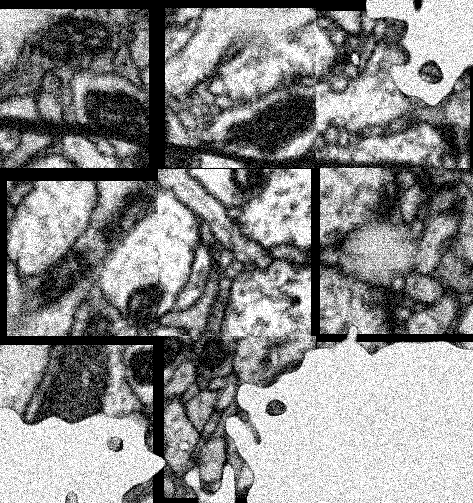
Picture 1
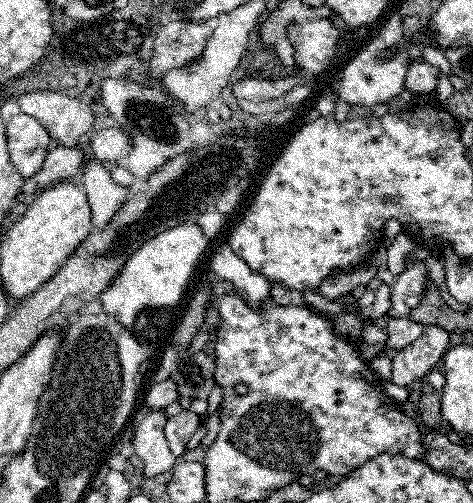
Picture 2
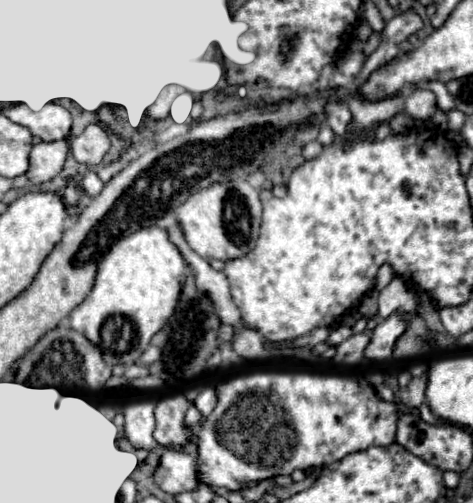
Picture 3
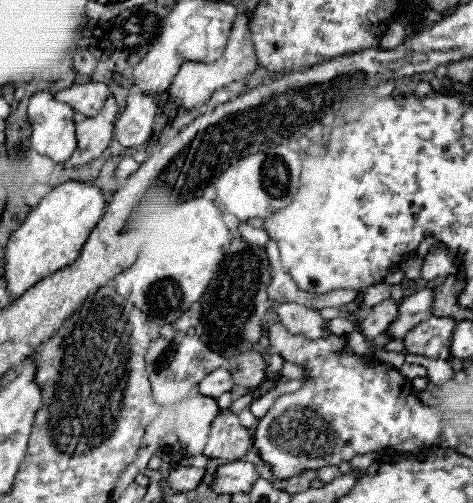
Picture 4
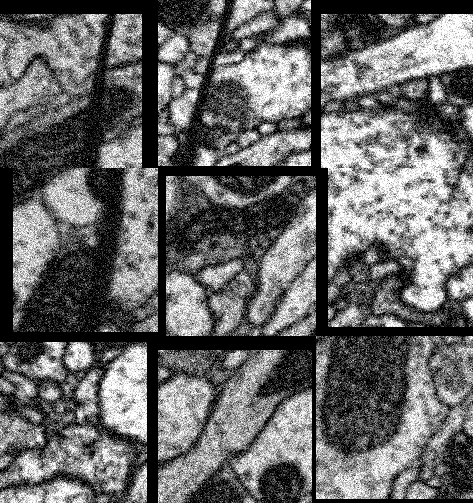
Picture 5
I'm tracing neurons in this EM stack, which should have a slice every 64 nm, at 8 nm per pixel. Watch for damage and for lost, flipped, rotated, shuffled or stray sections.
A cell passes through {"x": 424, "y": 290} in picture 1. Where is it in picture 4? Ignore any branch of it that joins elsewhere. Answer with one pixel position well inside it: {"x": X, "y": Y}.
{"x": 432, "y": 338}

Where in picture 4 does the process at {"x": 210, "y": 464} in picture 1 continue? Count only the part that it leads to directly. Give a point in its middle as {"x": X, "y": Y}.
{"x": 238, "y": 477}

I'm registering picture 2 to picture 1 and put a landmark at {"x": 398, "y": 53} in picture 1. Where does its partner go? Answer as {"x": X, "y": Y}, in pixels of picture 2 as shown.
{"x": 396, "y": 43}

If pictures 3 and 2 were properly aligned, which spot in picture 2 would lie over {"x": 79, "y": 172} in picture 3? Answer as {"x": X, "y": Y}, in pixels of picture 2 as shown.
{"x": 104, "y": 171}

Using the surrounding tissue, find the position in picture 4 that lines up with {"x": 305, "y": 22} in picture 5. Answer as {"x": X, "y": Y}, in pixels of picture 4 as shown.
{"x": 381, "y": 354}

